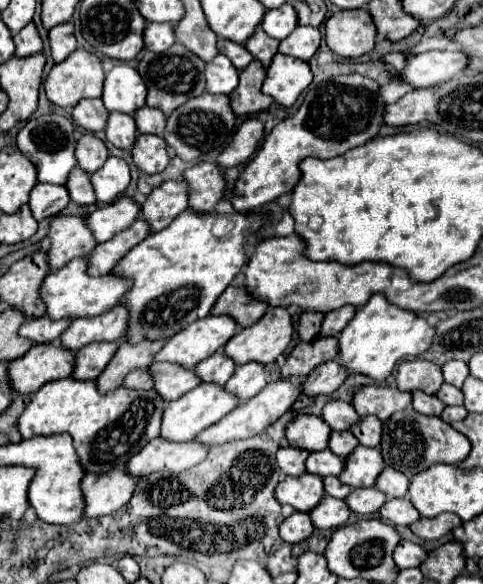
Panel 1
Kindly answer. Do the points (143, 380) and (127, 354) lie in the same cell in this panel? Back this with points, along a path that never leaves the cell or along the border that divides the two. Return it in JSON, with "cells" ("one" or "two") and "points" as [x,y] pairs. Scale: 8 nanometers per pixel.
{"cells":"two","points":[[123,386],[124,379],[128,376],[128,373],[131,373],[134,369],[137,368],[149,368]]}

